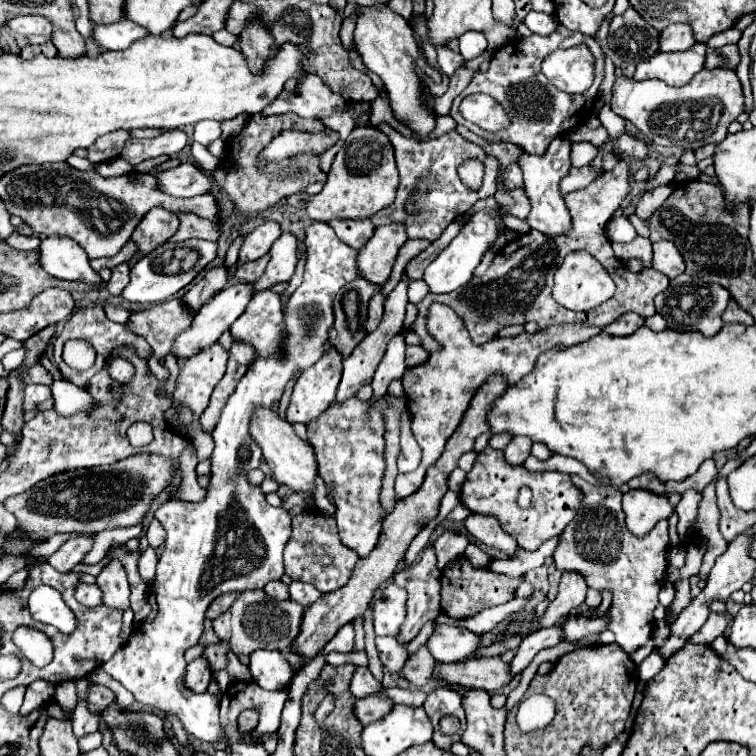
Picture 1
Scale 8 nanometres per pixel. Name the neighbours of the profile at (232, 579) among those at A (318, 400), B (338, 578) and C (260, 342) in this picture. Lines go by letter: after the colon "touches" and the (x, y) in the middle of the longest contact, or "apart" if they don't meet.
A: touches (315, 362)
B: touches (285, 545)
C: touches (283, 341)

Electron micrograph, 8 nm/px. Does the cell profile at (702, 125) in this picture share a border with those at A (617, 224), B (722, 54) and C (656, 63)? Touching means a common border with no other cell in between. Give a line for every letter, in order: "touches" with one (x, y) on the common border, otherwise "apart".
A: apart
B: touches (720, 68)
C: touches (668, 83)

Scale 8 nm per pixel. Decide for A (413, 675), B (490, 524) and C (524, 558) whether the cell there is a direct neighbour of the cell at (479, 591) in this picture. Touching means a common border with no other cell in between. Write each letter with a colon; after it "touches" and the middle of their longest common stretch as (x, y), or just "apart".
A: apart
B: apart
C: touches (503, 573)

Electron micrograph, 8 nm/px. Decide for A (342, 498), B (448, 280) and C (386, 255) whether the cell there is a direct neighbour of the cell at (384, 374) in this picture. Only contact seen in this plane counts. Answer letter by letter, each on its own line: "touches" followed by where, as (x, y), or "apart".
A: touches (377, 399)
B: apart
C: apart

